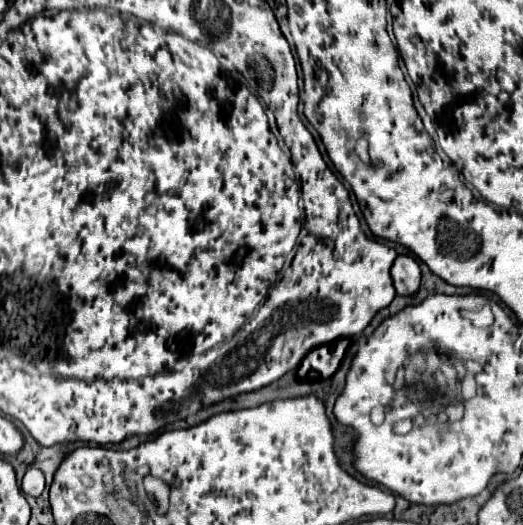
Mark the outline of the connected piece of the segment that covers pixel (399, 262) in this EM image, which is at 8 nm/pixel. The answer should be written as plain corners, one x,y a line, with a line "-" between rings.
397,256
391,266
391,278
399,296
415,296
421,286
419,264
409,256

